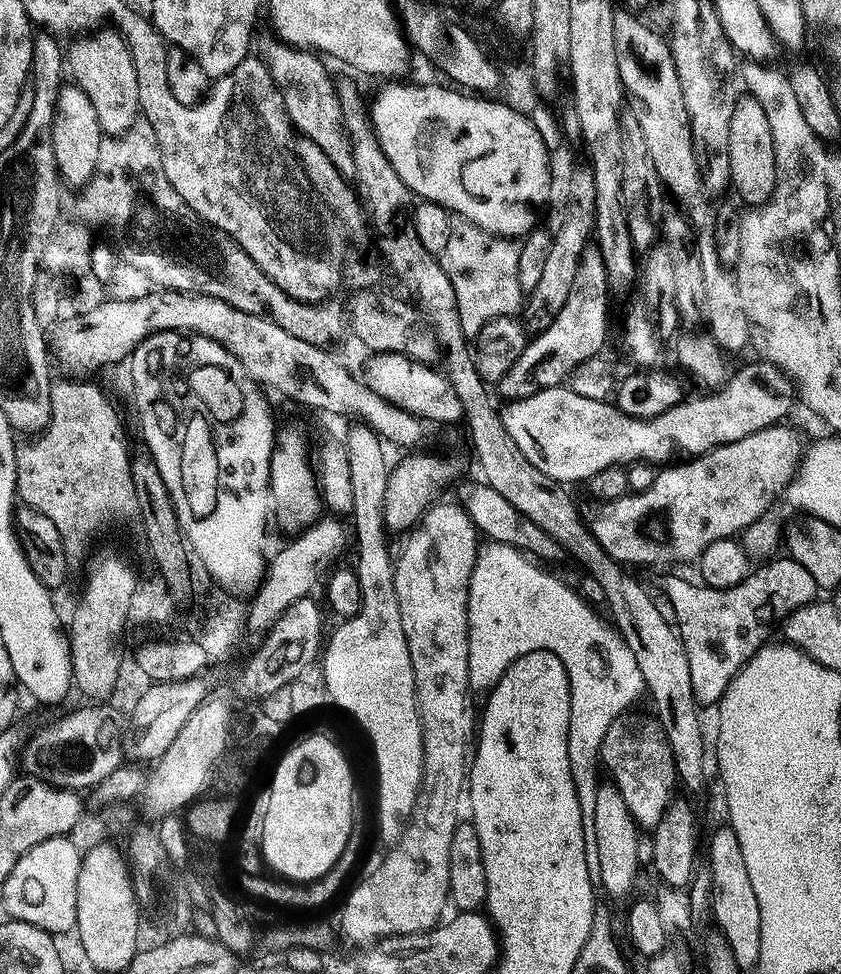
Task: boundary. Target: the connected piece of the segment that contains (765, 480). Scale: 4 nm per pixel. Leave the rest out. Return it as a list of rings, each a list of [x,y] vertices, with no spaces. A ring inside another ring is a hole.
[[[776,425],[689,459],[686,464],[663,467],[646,492],[641,496],[627,494],[616,498],[616,508],[664,508],[672,516],[676,552],[680,556],[692,556],[697,563],[714,542],[733,539],[761,521],[774,500],[796,478],[806,446],[789,426]]]

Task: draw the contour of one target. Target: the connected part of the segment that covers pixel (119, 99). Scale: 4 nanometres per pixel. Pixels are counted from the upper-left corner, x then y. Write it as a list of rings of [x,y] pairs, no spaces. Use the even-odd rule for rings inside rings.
[[[97,30],[91,34],[85,35],[83,38],[77,39],[71,49],[66,52],[66,64],[70,69],[75,85],[82,90],[86,90],[86,94],[90,98],[90,102],[94,102],[94,111],[98,114],[98,122],[102,126],[105,137],[119,138],[125,136],[129,130],[136,125],[137,120],[141,119],[140,111],[140,95],[138,94],[138,70],[136,63],[132,57],[130,46],[120,35],[119,31]]]

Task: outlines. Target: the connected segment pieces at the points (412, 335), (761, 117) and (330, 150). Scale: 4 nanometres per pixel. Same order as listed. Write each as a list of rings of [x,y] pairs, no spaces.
[[[378,290],[361,291],[354,296],[352,314],[350,313],[352,332],[355,332],[357,338],[374,354],[402,353],[403,356],[408,356],[421,364],[439,365],[440,356],[442,360],[442,345],[437,329],[431,321],[427,320],[423,311],[414,304],[412,306],[396,296],[379,292]]]
[[[755,98],[737,99],[734,122],[730,122],[730,166],[735,191],[740,191],[748,206],[766,204],[776,193],[776,147],[770,118]]]
[[[272,38],[264,44],[262,59],[272,72],[274,82],[284,99],[288,111],[288,119],[305,140],[314,142],[330,162],[345,178],[355,177],[354,154],[352,153],[352,137],[344,129],[344,115],[340,99],[336,93],[337,81],[320,65],[321,57],[303,48],[295,48],[289,44]]]

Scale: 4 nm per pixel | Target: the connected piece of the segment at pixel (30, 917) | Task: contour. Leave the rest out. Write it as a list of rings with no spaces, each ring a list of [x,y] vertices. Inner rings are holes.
[[[58,836],[34,846],[18,861],[14,866],[13,873],[2,885],[4,904],[8,907],[7,915],[11,919],[33,924],[53,934],[68,931],[71,933],[75,929],[78,918],[78,878],[80,877],[81,863],[82,853],[76,848],[75,839]]]

